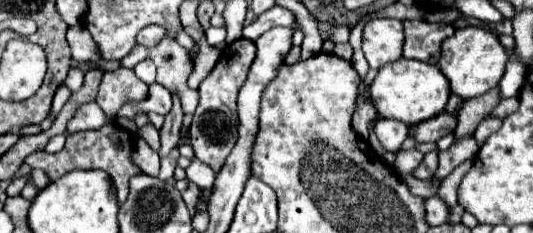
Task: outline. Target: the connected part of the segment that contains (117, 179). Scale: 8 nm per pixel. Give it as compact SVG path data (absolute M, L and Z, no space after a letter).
M111 120L109 124L105 124L103 128L99 130L93 130L93 132L87 132L83 134L83 142L65 142L63 150L57 152L57 154L49 154L45 150L39 150L39 152L33 152L31 156L27 156L27 164L31 168L41 168L49 174L51 180L57 180L61 178L63 174L71 172L71 170L105 170L113 182L115 182L115 188L117 188L117 198L119 198L119 204L123 204L127 200L127 194L129 194L129 178L133 174L139 174L141 170L131 162L131 150L133 150L133 142L135 142L135 136L131 136L129 132L125 132L123 128L119 128L115 124L115 120Z

